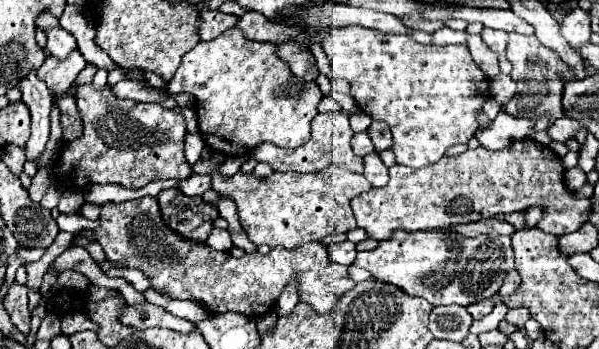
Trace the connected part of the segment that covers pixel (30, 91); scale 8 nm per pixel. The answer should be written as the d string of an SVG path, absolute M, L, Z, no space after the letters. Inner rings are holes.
M32 69L22 81L20 81L20 91L22 91L22 101L28 105L32 113L32 135L26 143L26 155L28 159L36 161L48 141L48 131L50 131L50 109L52 109L52 95L48 85L38 79L36 69Z

